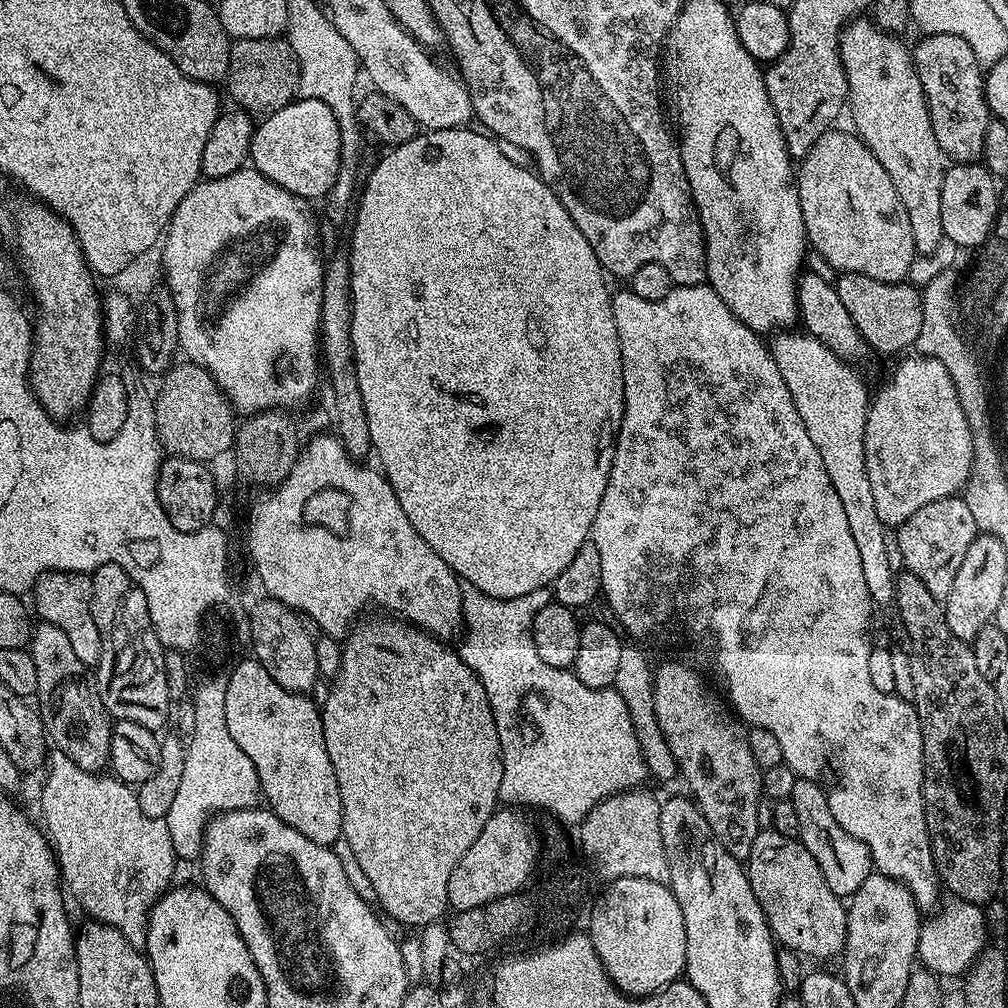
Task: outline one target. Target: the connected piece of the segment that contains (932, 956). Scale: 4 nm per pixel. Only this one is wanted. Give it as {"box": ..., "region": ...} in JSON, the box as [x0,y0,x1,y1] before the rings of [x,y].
{"box":[917,899,988,978],"region":[[[958,899],[950,900],[950,903],[942,908],[943,906],[934,914],[939,913],[938,915],[929,921],[927,919],[920,927],[917,959],[929,972],[933,972],[941,978],[958,975],[958,977],[961,977],[976,962],[978,956],[987,945],[986,936],[988,936],[988,929],[984,909],[979,904],[967,903],[965,900]]]}

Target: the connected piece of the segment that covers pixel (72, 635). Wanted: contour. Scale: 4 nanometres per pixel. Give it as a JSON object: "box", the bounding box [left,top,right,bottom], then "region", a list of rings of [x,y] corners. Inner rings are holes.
{"box":[31,572,102,666],"region":[[[45,572],[36,581],[31,593],[34,612],[40,620],[50,622],[70,638],[70,646],[74,646],[74,654],[82,658],[82,662],[95,666],[100,662],[102,654],[102,638],[98,634],[98,626],[94,626],[92,613],[92,581],[83,572]]]}

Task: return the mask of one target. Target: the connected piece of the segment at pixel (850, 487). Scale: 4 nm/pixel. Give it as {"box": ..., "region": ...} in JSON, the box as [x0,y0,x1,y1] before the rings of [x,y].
{"box":[770,330,897,605],"region":[[[780,330],[771,337],[770,351],[778,370],[782,370],[782,378],[786,378],[786,386],[790,390],[790,398],[794,398],[794,406],[798,410],[798,418],[802,418],[802,426],[806,426],[806,434],[818,446],[818,454],[822,454],[822,466],[826,466],[826,474],[830,474],[830,482],[834,482],[834,490],[842,502],[842,510],[846,510],[846,522],[850,525],[850,535],[858,545],[858,555],[862,558],[862,575],[866,578],[866,590],[870,590],[873,605],[891,605],[896,598],[897,573],[892,572],[894,556],[890,551],[890,536],[882,518],[878,518],[878,509],[874,506],[874,493],[870,486],[870,474],[866,474],[866,450],[864,449],[864,431],[870,403],[870,388],[864,376],[855,368],[855,363],[839,356],[830,350],[818,338],[808,335],[807,331]]]}

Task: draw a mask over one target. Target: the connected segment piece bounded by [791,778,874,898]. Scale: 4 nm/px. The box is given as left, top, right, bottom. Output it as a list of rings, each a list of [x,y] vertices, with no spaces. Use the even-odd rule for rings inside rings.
[[[796,779],[794,794],[791,799],[794,810],[798,810],[799,841],[814,854],[814,862],[818,862],[818,870],[822,870],[822,878],[826,878],[826,886],[834,890],[841,898],[851,898],[866,878],[874,872],[870,850],[858,838],[846,834],[838,822],[834,822],[834,814],[830,814],[828,793],[812,780]]]

